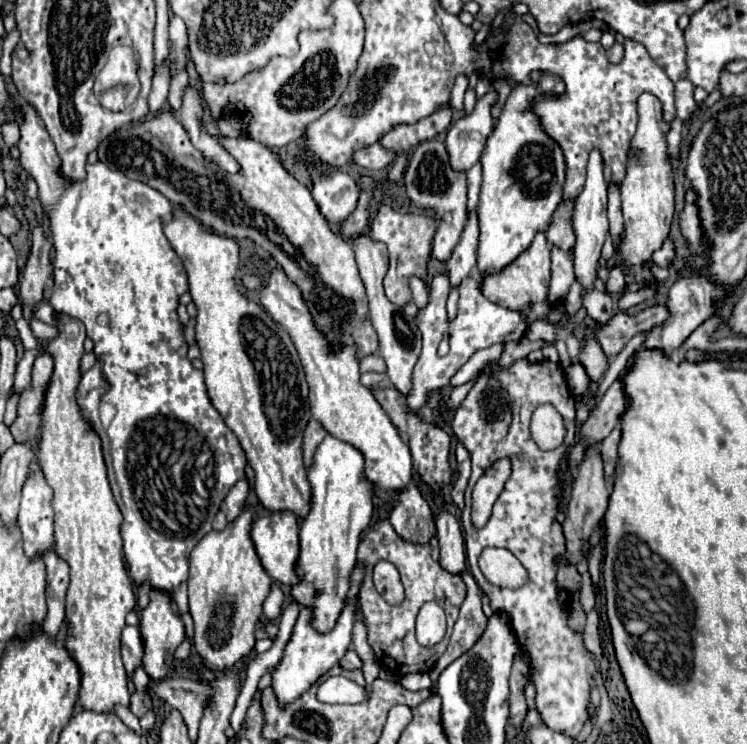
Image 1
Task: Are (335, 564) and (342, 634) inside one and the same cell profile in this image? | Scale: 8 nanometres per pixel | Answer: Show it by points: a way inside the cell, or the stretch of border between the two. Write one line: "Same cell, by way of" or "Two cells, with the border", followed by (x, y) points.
Two cells, with the border (301, 609), (307, 608), (311, 610), (311, 625), (316, 632), (320, 634), (331, 632), (346, 605), (346, 598), (352, 585), (352, 572), (357, 565)

